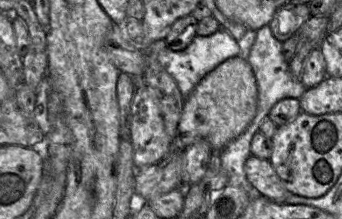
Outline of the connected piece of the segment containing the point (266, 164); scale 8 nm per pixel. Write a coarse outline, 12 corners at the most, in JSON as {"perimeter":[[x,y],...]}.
{"perimeter":[[269,160],[244,164],[247,181],[260,195],[284,203],[289,195]]}

